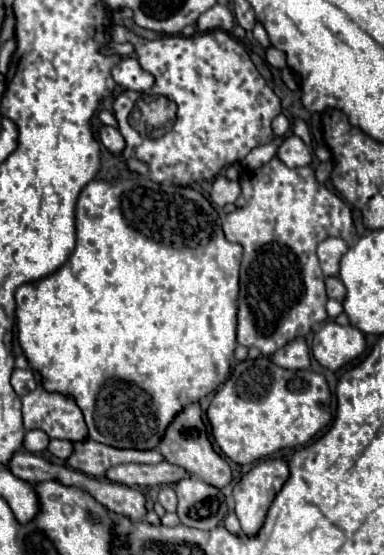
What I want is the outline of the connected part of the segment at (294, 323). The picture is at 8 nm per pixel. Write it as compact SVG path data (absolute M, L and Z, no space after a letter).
M272 158L266 166L258 168L258 170L246 170L240 178L240 186L242 186L242 196L246 198L246 206L244 208L238 208L234 210L232 214L226 216L224 220L224 234L230 242L238 242L242 248L244 248L244 254L242 254L242 264L240 264L240 296L238 296L238 344L250 348L258 348L264 356L270 356L274 354L276 350L280 350L284 344L292 342L294 338L304 338L310 334L312 326L314 324L320 324L326 320L326 290L324 290L324 274L322 274L322 268L320 268L320 262L318 262L318 256L316 256L316 246L324 240L324 238L330 238L330 236L340 236L342 240L346 242L352 242L356 238L356 228L354 228L354 222L352 222L352 212L350 208L344 204L344 200L334 194L332 190L328 190L326 186L318 184L316 178L314 178L314 170L310 166L302 166L302 168L286 168L278 158Z

